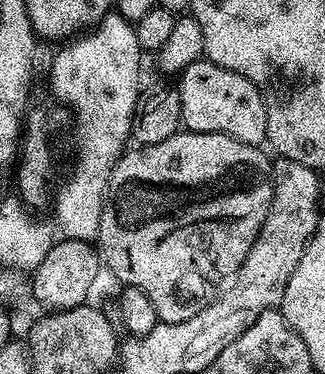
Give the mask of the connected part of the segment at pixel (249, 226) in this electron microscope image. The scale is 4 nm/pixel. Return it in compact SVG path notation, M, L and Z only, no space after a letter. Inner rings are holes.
M179 130L171 134L171 138L163 138L163 142L146 144L126 151L117 159L117 164L111 170L109 185L105 191L103 210L99 218L99 230L95 248L100 255L100 263L118 280L118 285L135 290L143 290L151 306L155 306L158 321L163 324L178 324L187 322L187 318L195 318L199 310L203 310L213 301L215 289L213 284L228 281L239 270L239 266L247 258L259 230L269 213L269 203L273 197L273 182L271 179L271 160L261 153L262 149L255 144L244 144L227 134L218 132L191 132Z

